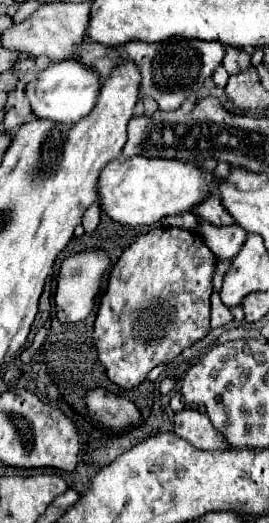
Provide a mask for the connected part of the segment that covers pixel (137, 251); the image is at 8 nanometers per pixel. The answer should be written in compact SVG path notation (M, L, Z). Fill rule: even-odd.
M157 228L157 230L151 230L145 236L139 236L123 252L123 256L119 258L119 262L115 264L115 268L113 268L113 272L109 276L107 292L101 298L97 320L95 320L95 346L97 346L97 354L99 354L99 360L103 362L103 366L107 368L107 376L109 376L111 382L115 382L121 388L139 386L147 378L147 374L149 374L149 370L153 366L157 366L157 364L171 364L185 348L189 348L191 344L195 344L197 340L201 340L211 330L209 328L209 296L213 292L213 284L211 284L213 270L215 270L215 256L213 256L213 252L205 246L205 242L199 236L195 236L193 232L183 230L183 228Z

